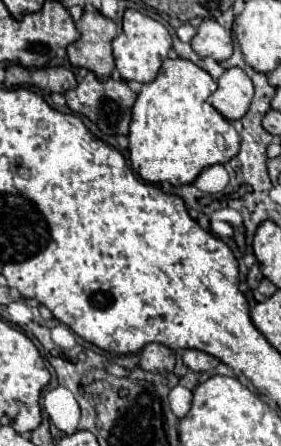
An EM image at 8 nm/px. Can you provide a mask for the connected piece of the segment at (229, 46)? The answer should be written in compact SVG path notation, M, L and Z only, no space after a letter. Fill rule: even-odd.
M205 18L197 28L195 38L191 40L191 48L201 56L211 56L217 62L227 60L233 54L233 38L231 32L225 30L217 20Z

